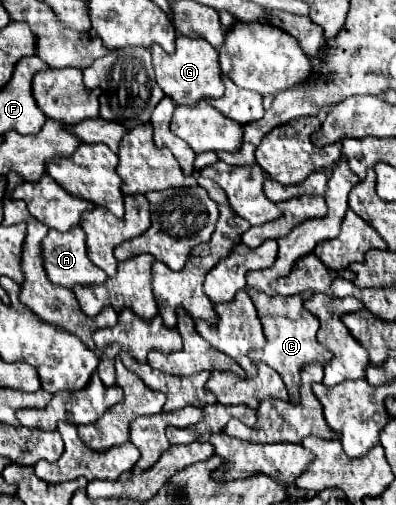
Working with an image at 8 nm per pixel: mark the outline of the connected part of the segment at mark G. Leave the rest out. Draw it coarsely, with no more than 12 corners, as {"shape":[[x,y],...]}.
{"shape":[[179,35],[151,45],[155,77],[179,105],[221,97],[219,53]]}

